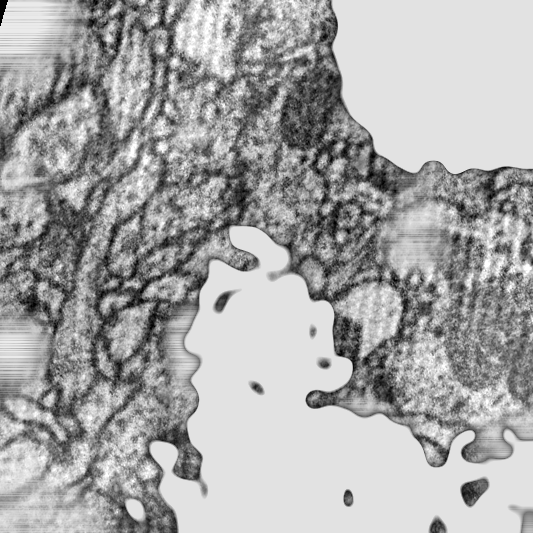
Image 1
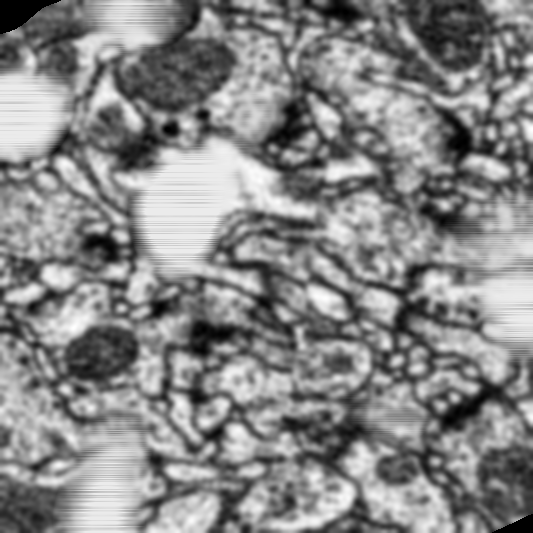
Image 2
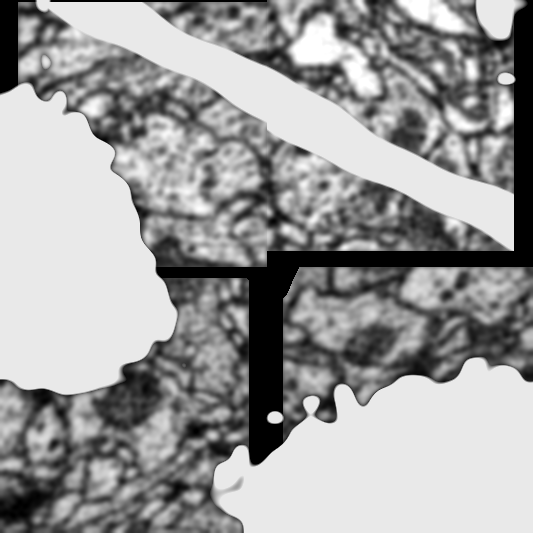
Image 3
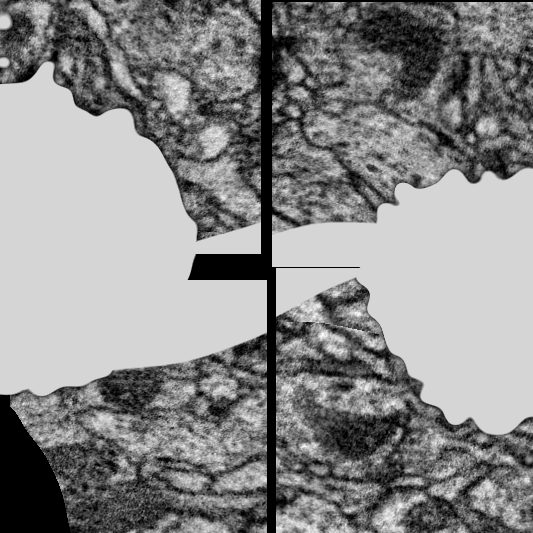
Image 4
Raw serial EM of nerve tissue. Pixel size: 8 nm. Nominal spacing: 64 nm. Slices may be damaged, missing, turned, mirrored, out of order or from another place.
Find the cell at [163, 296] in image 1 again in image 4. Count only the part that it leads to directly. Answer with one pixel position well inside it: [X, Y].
[316, 332]

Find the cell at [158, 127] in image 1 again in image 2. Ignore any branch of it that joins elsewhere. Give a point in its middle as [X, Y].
[161, 437]

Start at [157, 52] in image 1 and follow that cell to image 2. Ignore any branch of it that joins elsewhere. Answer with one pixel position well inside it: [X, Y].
[143, 514]

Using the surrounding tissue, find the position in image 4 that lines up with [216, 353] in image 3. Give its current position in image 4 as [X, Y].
[29, 402]

